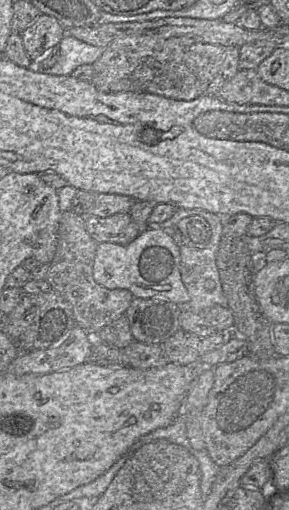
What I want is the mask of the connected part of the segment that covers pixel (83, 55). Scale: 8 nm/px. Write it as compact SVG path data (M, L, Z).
M66 34L58 45L59 56L56 64L43 71L54 76L69 76L84 64L94 64L103 54L104 49L89 45Z

